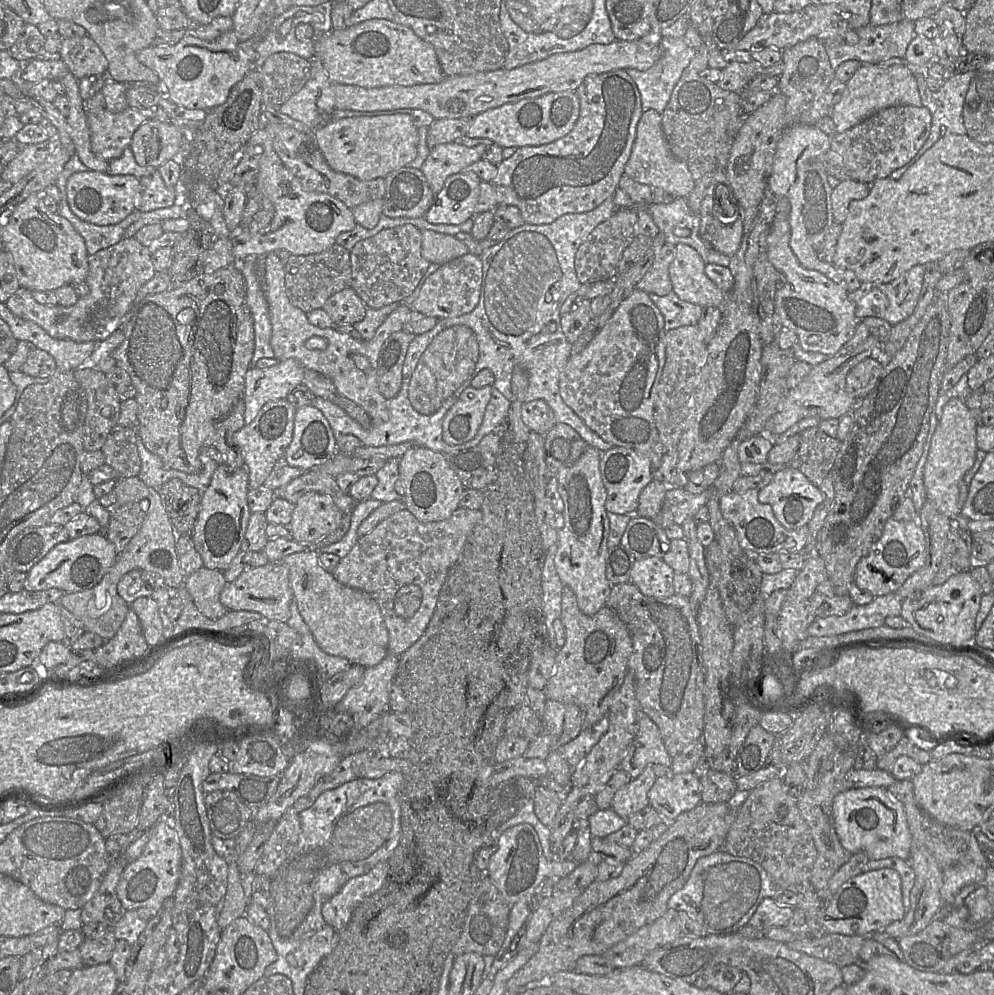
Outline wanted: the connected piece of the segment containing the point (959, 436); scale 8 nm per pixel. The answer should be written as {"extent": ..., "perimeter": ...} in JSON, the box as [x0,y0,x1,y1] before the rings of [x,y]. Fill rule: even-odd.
{"extent":[923,398,978,518],"perimeter":[[[951,398],[943,407],[942,415],[938,420],[935,432],[931,439],[930,449],[926,464],[924,466],[923,481],[926,490],[926,499],[931,501],[942,514],[955,518],[960,513],[958,503],[959,485],[965,473],[973,466],[978,450],[976,442],[976,427],[978,420],[972,410],[970,410],[965,399]]]}

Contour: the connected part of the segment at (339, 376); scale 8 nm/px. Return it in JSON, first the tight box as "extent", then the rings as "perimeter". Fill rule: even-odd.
{"extent":[263,252,411,424],"perimeter":[[[270,252],[263,257],[263,292],[268,304],[270,322],[272,325],[271,346],[278,361],[295,359],[305,369],[314,370],[329,378],[338,392],[353,401],[369,415],[371,423],[383,424],[389,420],[388,400],[382,396],[377,382],[377,361],[380,350],[393,333],[404,329],[409,320],[411,308],[400,305],[396,308],[376,330],[370,340],[356,340],[347,334],[338,332],[334,327],[319,328],[308,321],[307,314],[293,306],[286,294],[284,262],[276,252]],[[352,356],[365,356],[371,369],[359,370],[352,360]]]}

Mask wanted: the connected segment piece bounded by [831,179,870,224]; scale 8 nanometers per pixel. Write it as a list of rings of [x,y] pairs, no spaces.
[[[853,179],[841,181],[831,193],[833,220],[842,224],[846,219],[850,202],[864,199],[870,191],[870,183]]]

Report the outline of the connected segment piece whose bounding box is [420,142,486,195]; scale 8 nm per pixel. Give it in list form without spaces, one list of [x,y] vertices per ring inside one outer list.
[[[456,142],[439,144],[431,148],[420,170],[436,195],[449,176],[463,172],[467,166],[482,159],[485,149],[484,144],[472,147]]]

